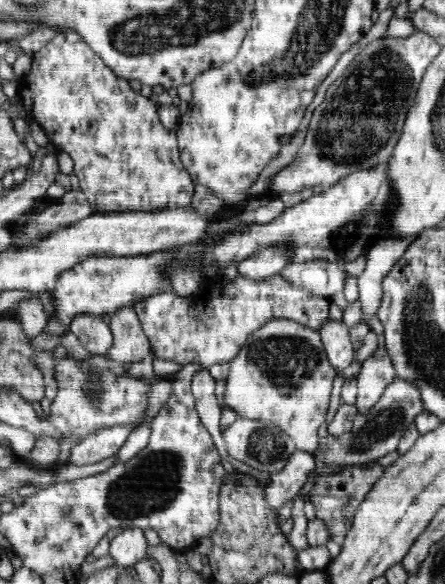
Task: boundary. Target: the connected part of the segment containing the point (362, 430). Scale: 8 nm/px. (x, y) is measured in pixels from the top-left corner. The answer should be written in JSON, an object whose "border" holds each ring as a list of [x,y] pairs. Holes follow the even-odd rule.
{"border":[[[397,378],[384,391],[382,398],[368,413],[356,413],[353,429],[340,438],[328,435],[327,446],[323,452],[314,449],[313,455],[321,465],[355,466],[384,457],[397,449],[400,434],[415,424],[416,415],[425,411],[423,401],[420,400],[419,389],[406,380]],[[317,458],[317,459],[316,459]]]}

